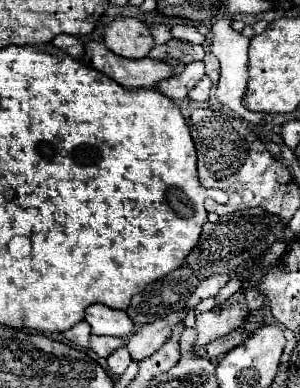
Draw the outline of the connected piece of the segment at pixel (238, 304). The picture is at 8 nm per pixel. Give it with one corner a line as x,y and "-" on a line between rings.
237,292
231,296
225,304
217,306
215,310
201,312
195,316
195,332
197,340
193,342
193,350
201,350
209,342
233,332
243,324
243,318
247,316
247,304
243,292

